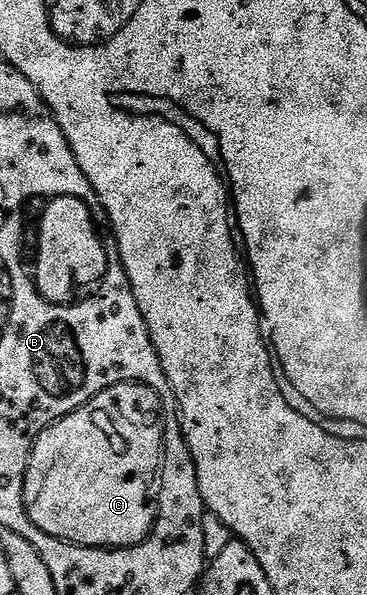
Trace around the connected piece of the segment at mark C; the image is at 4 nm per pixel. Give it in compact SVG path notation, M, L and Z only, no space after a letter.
M142 383L110 385L88 405L83 405L67 417L62 417L60 421L53 422L49 428L39 433L39 438L31 449L23 492L29 519L33 519L33 523L37 523L37 527L41 527L41 531L45 531L50 537L60 537L63 541L71 541L75 545L88 545L94 549L128 549L131 545L140 545L155 525L157 509L153 504L153 494L149 491L149 486L151 477L155 477L155 461L159 461L159 453L162 450L159 446L159 401L155 401L155 396L147 393L147 388Z

